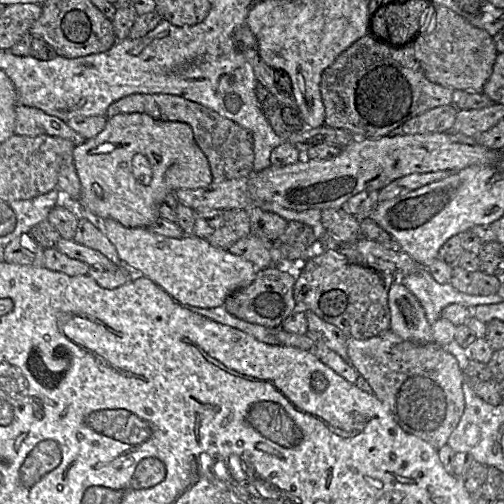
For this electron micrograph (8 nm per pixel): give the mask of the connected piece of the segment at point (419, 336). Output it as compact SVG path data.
M399 280L389 289L388 306L391 315L390 331L414 342L434 341L424 308L417 297Z

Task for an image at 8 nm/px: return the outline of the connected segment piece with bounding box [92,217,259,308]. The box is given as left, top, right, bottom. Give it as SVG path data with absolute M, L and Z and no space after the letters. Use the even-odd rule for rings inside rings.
M92 218L115 246L120 266L123 264L137 276L149 278L181 305L198 308L223 306L231 294L250 285L259 271L252 262L212 246L207 238L194 235L169 238L150 232L145 227L126 227L113 219Z

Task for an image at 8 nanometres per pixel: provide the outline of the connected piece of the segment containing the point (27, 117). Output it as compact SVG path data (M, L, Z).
M23 105L16 106L14 133L21 136L48 135L60 137L71 141L75 146L86 141L63 120L50 116L38 108Z

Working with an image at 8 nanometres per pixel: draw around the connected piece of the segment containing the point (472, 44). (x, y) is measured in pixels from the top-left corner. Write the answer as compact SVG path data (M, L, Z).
M442 5L436 8L432 31L420 38L413 50L429 81L454 90L477 93L483 91L498 55L493 36Z

